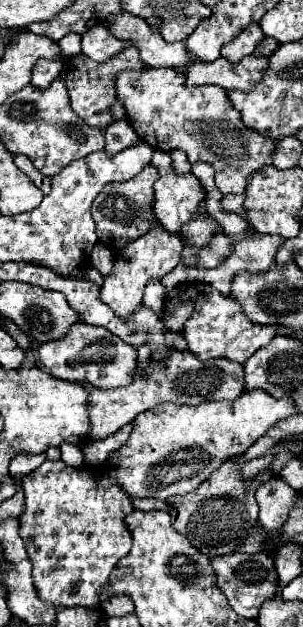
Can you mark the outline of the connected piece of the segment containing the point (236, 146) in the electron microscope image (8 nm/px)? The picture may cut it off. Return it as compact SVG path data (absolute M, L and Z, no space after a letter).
M143 67L139 71L121 71L115 77L115 93L117 93L117 99L121 99L127 109L127 119L131 127L147 145L151 145L151 137L153 137L155 149L161 149L161 151L181 149L187 153L189 163L199 163L199 161L211 163L215 169L215 185L223 195L243 193L245 183L249 179L247 175L253 175L263 165L271 165L271 151L275 147L275 141L243 127L241 115L231 107L227 99L227 91L223 87L199 85L189 89L185 85L185 75L179 69Z

